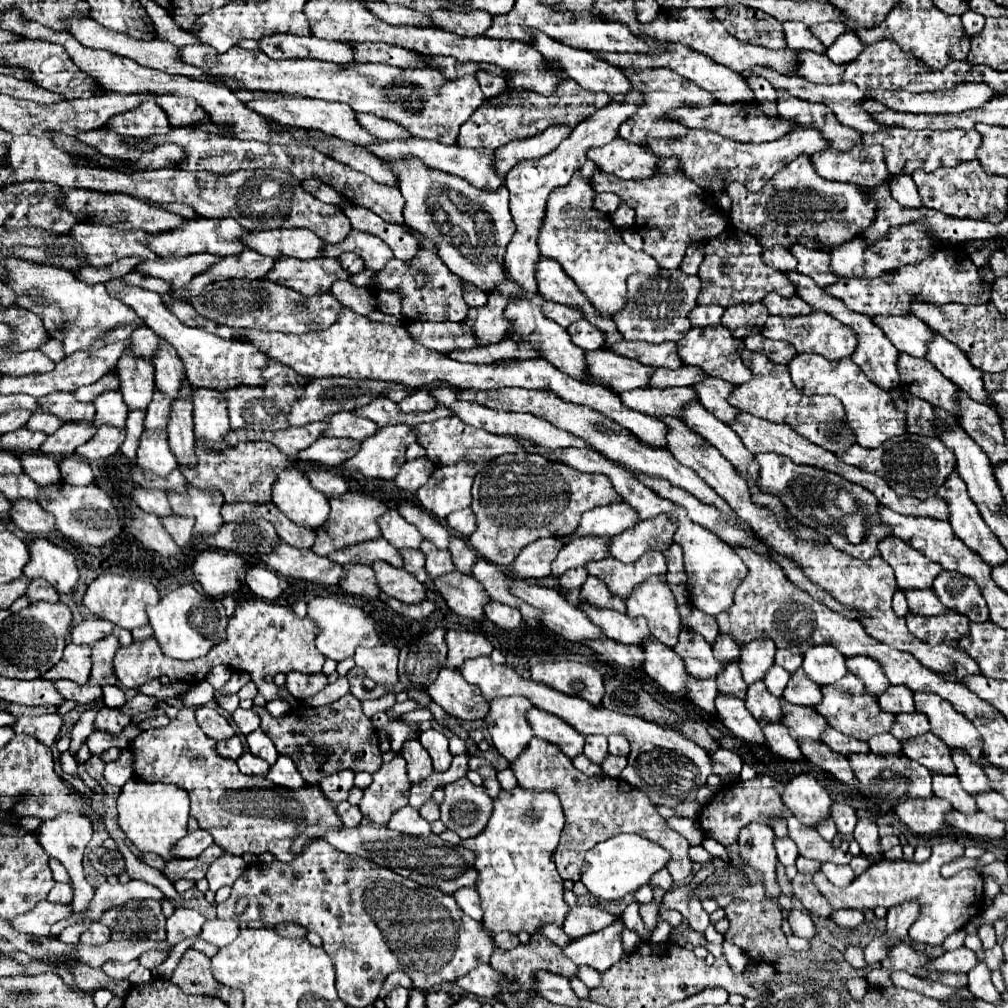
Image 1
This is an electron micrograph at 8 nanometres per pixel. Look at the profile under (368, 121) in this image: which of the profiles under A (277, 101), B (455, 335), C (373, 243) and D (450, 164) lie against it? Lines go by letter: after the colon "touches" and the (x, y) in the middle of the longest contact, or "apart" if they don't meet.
A: touches (364, 128)
B: apart
C: apart
D: touches (393, 139)

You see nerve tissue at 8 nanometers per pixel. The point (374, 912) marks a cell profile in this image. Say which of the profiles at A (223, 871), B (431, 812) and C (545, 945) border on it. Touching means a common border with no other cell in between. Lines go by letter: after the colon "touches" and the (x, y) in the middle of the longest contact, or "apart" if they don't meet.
A: touches (240, 876)
B: apart
C: touches (491, 954)

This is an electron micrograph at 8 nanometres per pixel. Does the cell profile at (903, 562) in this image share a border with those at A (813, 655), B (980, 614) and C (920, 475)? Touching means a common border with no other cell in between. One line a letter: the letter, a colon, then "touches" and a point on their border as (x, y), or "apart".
A: apart
B: touches (936, 576)
C: apart

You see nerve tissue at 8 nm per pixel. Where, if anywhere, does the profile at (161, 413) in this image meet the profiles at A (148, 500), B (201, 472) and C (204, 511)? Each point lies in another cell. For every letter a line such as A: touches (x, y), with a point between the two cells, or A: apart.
A: apart
B: apart
C: apart

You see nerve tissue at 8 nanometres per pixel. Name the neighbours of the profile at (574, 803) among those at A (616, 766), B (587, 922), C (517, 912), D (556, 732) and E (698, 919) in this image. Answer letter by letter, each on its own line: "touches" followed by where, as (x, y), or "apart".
A: touches (610, 776)
B: apart
C: touches (563, 826)
D: touches (555, 744)
E: touches (682, 883)

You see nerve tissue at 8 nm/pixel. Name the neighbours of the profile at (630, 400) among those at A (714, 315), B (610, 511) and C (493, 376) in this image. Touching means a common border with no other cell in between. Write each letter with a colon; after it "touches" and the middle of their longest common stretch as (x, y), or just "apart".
A: apart
B: apart
C: touches (636, 410)

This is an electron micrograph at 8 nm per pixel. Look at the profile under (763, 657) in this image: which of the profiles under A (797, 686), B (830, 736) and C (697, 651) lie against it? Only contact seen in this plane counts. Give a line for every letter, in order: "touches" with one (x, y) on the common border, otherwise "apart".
A: apart
B: apart
C: apart

